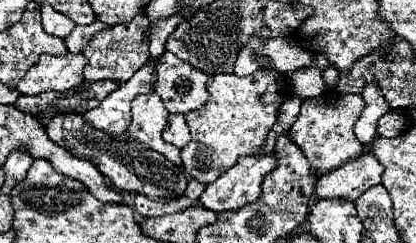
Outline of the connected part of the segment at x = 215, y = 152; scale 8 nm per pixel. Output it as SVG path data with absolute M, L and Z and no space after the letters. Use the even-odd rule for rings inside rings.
M256 71L252 75L246 77L238 77L238 75L216 75L214 81L208 85L208 93L210 99L208 103L200 109L200 111L192 111L186 115L186 125L190 129L190 143L182 149L182 167L184 171L194 177L196 181L208 185L212 181L216 181L222 173L226 173L240 155L256 155L264 143L266 137L272 129L272 125L276 123L276 113L280 109L280 105L292 97L290 93L290 85L288 79L282 77L282 73L276 71Z

